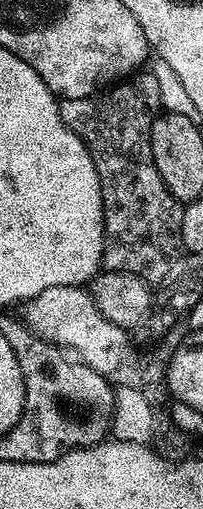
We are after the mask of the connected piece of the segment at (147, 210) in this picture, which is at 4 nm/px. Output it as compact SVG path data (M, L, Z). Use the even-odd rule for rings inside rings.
M151 72L133 73L89 98L66 98L60 102L60 115L90 152L96 165L104 205L104 270L136 274L149 284L163 283L170 268L182 257L182 216L184 206L166 188L152 155L152 125L160 117L162 105L158 80Z

